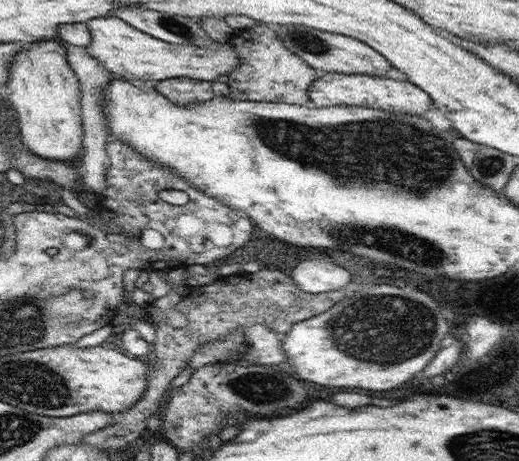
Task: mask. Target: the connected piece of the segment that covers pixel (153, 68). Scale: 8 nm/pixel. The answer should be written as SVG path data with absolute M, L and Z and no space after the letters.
M100 16L87 21L92 41L87 51L98 60L114 77L124 80L160 82L172 77L188 77L201 81L214 82L224 74L229 74L239 64L238 54L230 41L215 42L215 47L194 47L193 45L174 45L144 33L123 19Z

